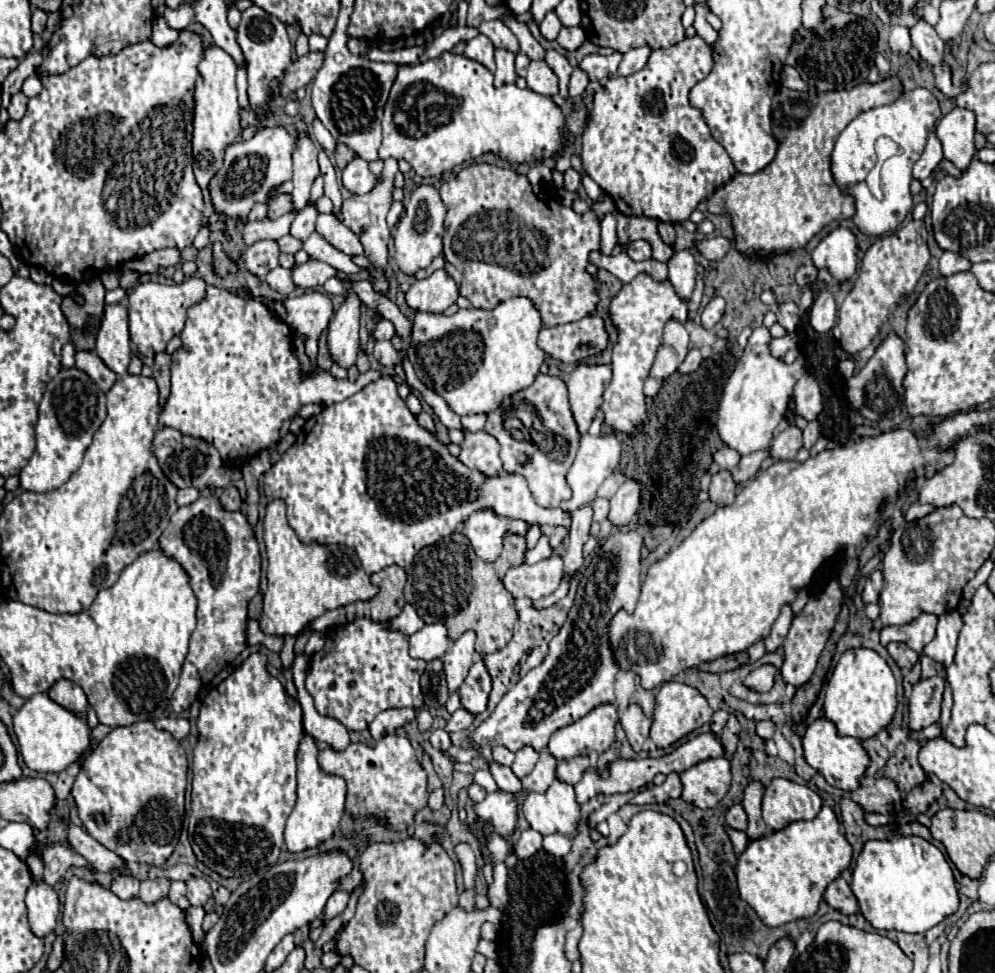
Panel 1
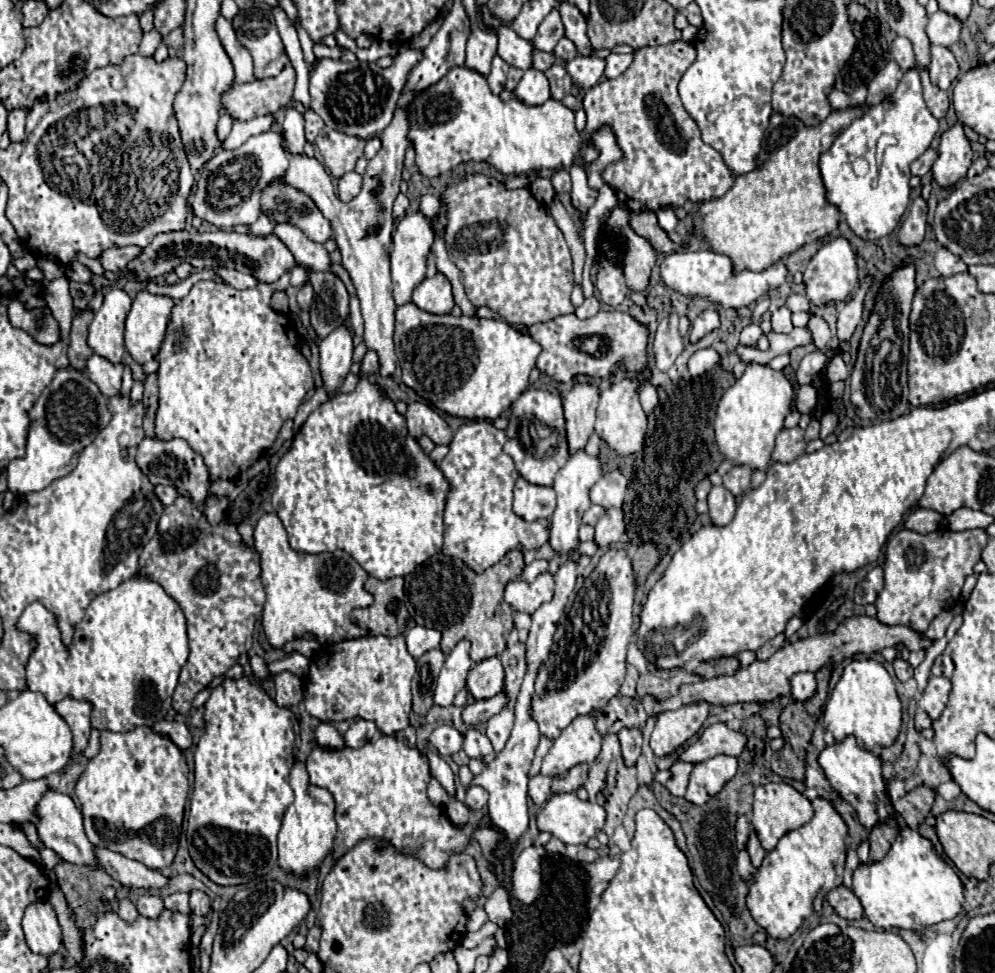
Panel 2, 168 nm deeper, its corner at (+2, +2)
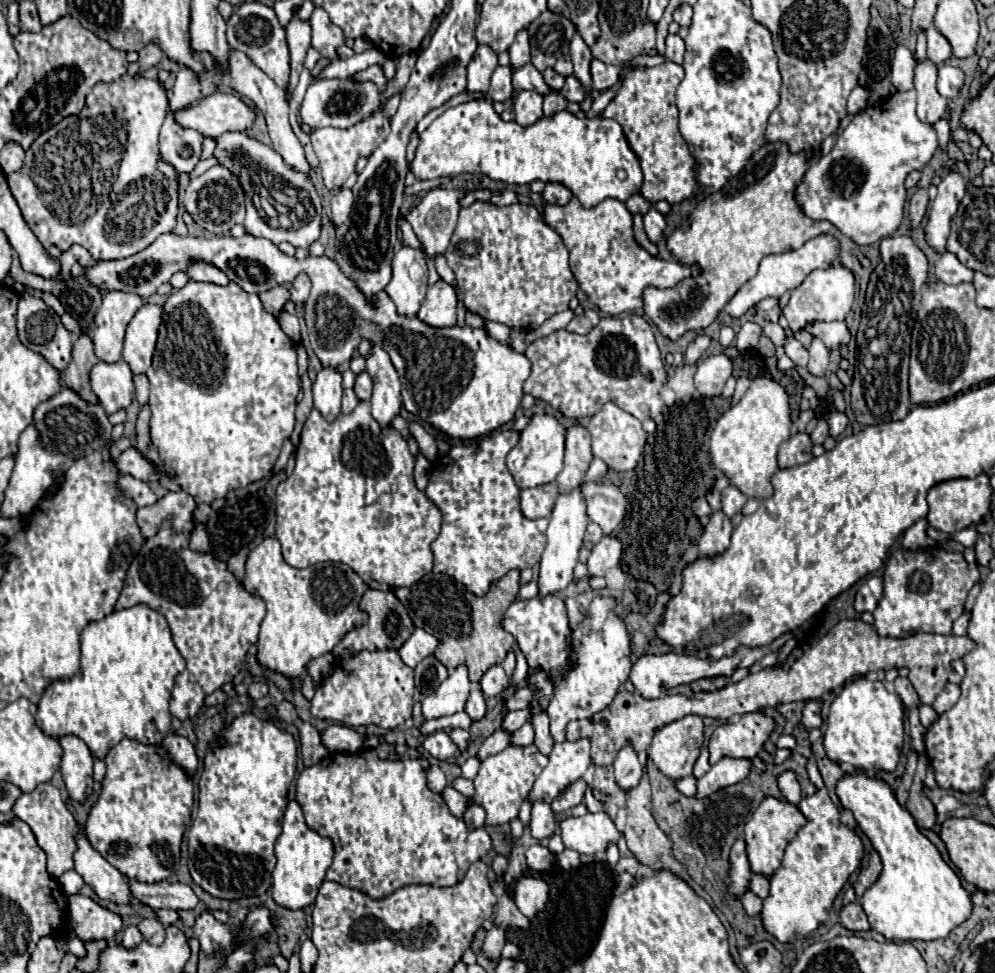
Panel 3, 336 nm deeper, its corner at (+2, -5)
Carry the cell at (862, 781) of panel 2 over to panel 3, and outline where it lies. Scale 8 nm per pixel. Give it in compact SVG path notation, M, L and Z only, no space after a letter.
M856 769L856 773L848 773L838 781L836 795L842 805L852 811L856 823L882 857L884 867L878 881L868 887L860 899L872 929L888 941L930 941L944 939L970 917L972 901L968 891L938 849L920 833L912 815L896 801L886 781Z

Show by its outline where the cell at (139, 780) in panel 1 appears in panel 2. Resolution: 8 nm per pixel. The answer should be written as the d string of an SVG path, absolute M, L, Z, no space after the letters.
M148 726L132 732L100 734L100 754L92 758L76 784L84 828L98 848L118 852L152 870L170 866L188 798L188 764L182 750Z

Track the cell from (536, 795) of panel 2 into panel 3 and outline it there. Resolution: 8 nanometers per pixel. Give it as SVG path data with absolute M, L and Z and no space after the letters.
M534 801L532 805L532 819L530 819L530 833L536 839L546 839L554 833L556 821L550 805L546 801Z

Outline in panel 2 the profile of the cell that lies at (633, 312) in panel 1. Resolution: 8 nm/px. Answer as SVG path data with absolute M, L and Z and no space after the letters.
M628 378L614 380L602 394L600 404L596 412L596 428L594 432L618 454L636 454L644 446L644 434L646 434L646 414L638 402L636 396L636 384Z

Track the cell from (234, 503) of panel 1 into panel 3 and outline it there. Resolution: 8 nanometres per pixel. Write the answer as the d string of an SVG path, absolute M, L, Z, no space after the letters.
M196 523L194 531L190 535L190 547L194 551L208 551L210 549L210 539L208 539L208 531L204 523Z

